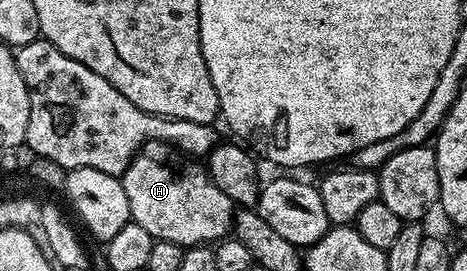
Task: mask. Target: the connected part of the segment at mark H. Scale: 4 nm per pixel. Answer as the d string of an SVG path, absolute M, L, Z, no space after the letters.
M149 153L138 154L125 174L120 176L132 222L143 225L155 241L171 241L182 249L213 245L230 234L235 205L227 193L221 192L210 181L204 166L196 167L193 161L168 163L165 159L145 154Z

